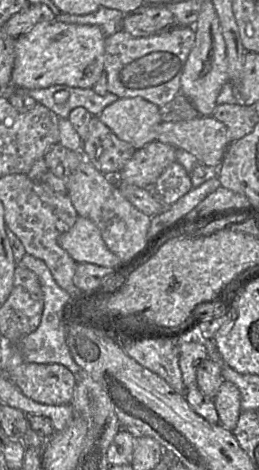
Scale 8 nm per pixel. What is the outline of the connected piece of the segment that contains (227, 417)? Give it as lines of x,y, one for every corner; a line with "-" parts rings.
224,381
212,400
219,416
219,424
232,432
242,411
239,389
233,383

